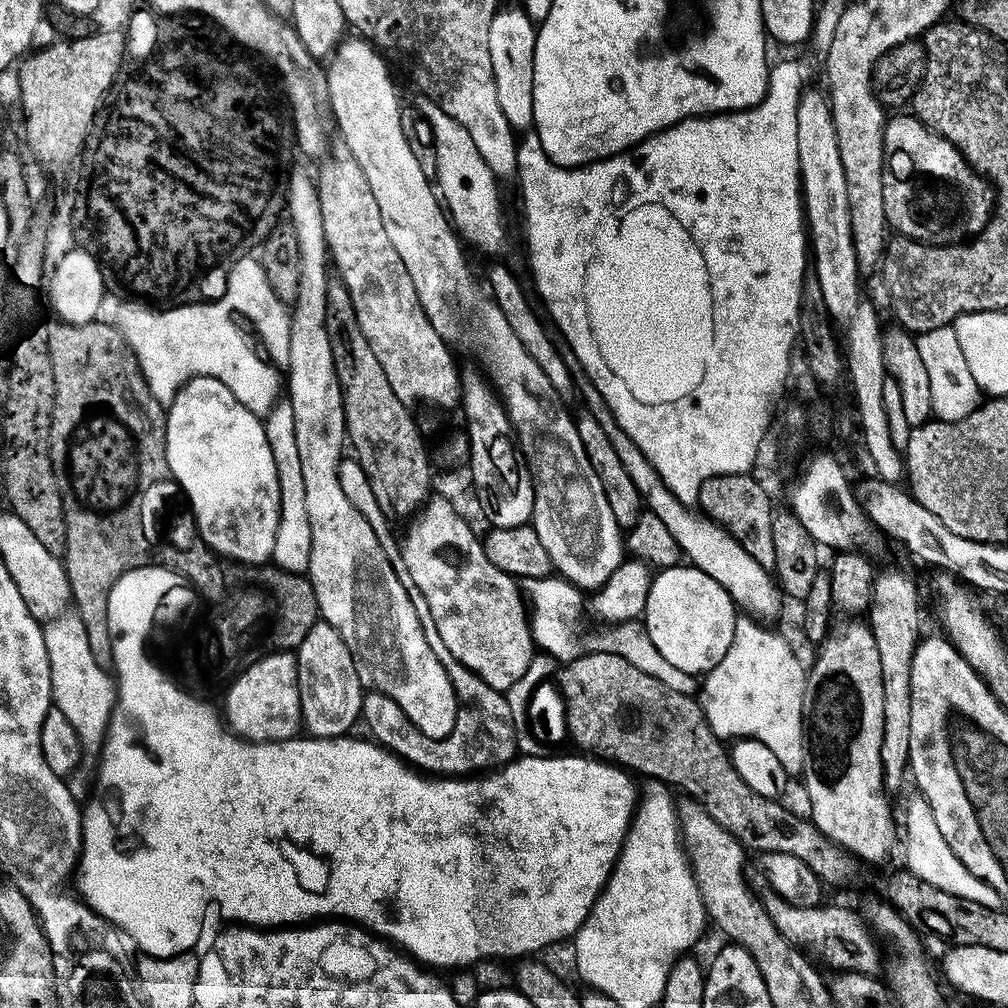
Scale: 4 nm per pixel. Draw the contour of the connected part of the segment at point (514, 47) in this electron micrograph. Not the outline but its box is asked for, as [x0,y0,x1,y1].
[490,6,537,130]

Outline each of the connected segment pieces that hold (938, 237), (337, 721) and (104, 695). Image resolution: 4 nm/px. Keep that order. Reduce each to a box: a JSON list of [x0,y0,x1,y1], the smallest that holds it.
[[884,115,994,244],[294,622,365,738],[44,611,114,749]]

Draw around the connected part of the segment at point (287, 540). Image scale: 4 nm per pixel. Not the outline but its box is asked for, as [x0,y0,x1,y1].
[263,403,310,574]

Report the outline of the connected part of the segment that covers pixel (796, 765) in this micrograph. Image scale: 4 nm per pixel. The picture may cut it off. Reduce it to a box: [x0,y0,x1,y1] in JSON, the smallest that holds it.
[698,614,806,778]

